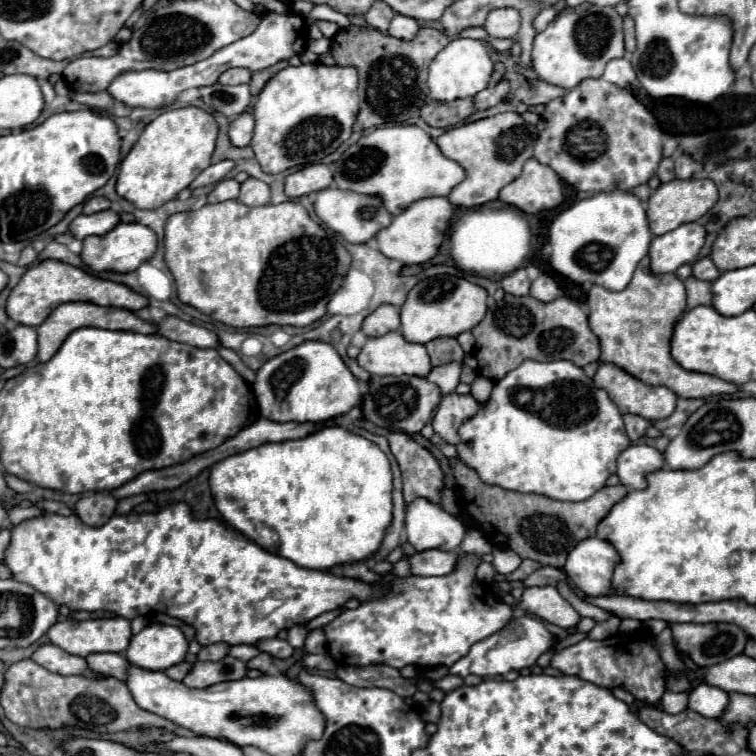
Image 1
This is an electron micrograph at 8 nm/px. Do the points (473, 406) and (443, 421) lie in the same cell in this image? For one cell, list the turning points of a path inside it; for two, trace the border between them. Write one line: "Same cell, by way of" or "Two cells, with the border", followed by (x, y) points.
Same cell, by way of (456, 406), (440, 418)

